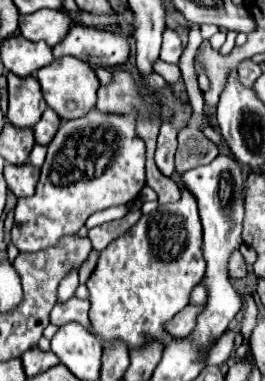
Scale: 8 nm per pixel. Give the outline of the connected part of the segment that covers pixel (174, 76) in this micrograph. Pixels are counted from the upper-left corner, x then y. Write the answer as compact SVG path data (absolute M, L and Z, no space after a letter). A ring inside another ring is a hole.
M156 59L154 61L154 71L160 73L170 85L177 83L181 77L181 71L178 69L178 65L166 63L162 59Z

